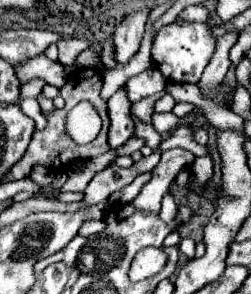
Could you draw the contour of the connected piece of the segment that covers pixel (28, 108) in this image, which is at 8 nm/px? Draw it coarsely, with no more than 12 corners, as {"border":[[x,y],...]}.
{"border":[[21,99],[19,107],[43,129],[45,115],[35,99]]}

